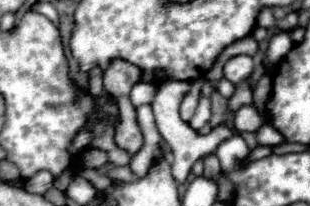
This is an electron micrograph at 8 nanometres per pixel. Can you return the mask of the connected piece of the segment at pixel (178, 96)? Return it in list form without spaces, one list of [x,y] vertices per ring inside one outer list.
[[[167,81],[167,83],[163,83],[161,85],[161,89],[159,89],[159,93],[155,95],[155,99],[153,99],[153,113],[155,113],[155,121],[157,121],[157,129],[159,129],[159,133],[163,135],[163,139],[165,139],[165,143],[169,145],[169,149],[171,149],[171,175],[173,175],[173,179],[177,181],[177,183],[185,183],[187,181],[187,175],[191,173],[191,167],[193,167],[193,163],[195,161],[199,161],[199,159],[203,159],[203,157],[207,157],[207,155],[213,155],[215,151],[217,151],[217,147],[219,147],[219,143],[221,143],[221,137],[223,137],[223,141],[225,139],[229,139],[229,137],[233,137],[235,135],[235,131],[231,131],[231,129],[227,129],[225,125],[219,125],[219,127],[215,127],[211,133],[207,133],[207,135],[201,135],[201,133],[197,133],[197,131],[187,131],[187,123],[183,123],[181,121],[181,117],[179,117],[179,103],[182,102],[184,96],[189,93],[190,84],[187,81]]]

